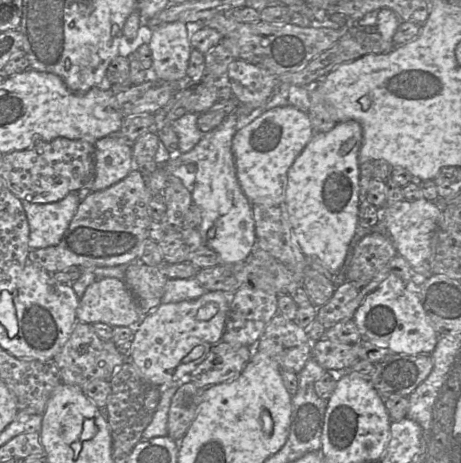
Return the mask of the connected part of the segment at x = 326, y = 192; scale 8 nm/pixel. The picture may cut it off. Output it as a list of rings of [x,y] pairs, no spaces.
[[[355,120],[337,123],[326,133],[314,134],[288,171],[286,208],[298,244],[308,260],[316,259],[333,276],[343,271],[350,244],[356,234],[360,204],[359,151],[363,141],[361,125]]]

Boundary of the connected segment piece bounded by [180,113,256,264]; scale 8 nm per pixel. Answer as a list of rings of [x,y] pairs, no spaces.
[[[237,113],[229,114],[219,126],[203,133],[192,150],[180,155],[183,164],[196,165],[197,173],[192,200],[201,210],[200,229],[203,242],[218,253],[221,263],[224,264],[244,262],[256,248],[252,204],[244,194],[237,178],[233,153],[237,121]]]

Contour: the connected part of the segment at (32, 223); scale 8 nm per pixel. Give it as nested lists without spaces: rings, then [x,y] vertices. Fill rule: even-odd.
[[[76,191],[53,203],[38,204],[22,201],[29,223],[30,249],[57,245],[68,229],[80,202]]]

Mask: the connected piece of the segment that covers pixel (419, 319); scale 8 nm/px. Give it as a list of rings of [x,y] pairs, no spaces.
[[[397,276],[388,277],[375,291],[368,294],[355,312],[353,319],[364,340],[388,348],[393,353],[410,355],[431,354],[440,337],[427,319],[417,293],[417,286],[408,287]]]

